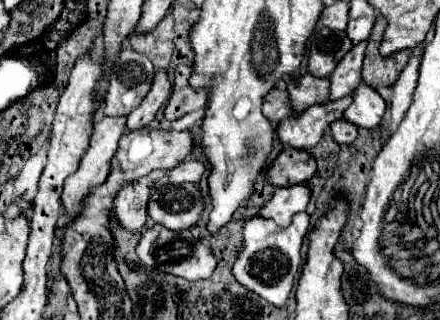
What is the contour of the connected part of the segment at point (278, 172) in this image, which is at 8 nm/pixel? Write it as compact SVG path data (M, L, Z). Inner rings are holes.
M284 148L266 170L266 180L272 186L294 186L310 180L314 172L316 162L310 154L296 148Z

